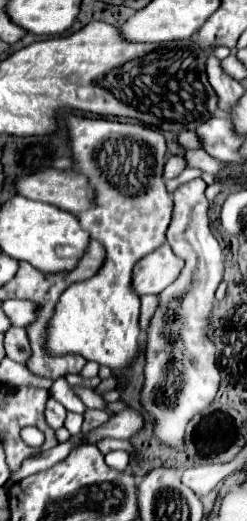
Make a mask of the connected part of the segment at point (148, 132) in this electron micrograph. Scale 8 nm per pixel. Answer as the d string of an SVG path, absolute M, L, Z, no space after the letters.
M64 114L68 130L68 146L72 150L74 170L84 174L90 186L96 190L96 206L76 214L80 224L90 232L92 240L98 240L106 252L104 264L100 270L82 282L76 282L64 290L56 304L56 312L48 326L46 348L52 354L80 354L86 360L106 364L112 370L122 370L138 356L138 316L140 316L140 298L132 290L132 268L134 264L160 248L166 242L166 230L172 218L172 198L166 190L162 170L166 156L166 140L160 130L146 126L142 122L118 122L112 118L98 116L76 116Z

